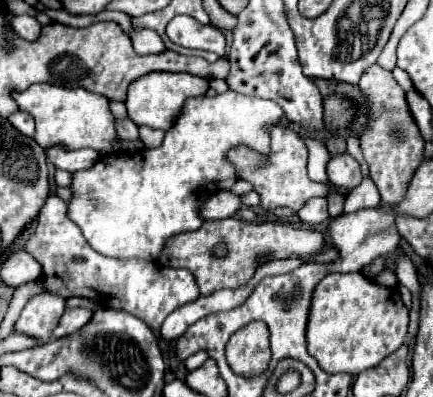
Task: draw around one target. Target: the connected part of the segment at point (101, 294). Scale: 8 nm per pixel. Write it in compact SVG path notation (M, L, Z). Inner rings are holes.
M51 195L43 205L35 223L35 233L25 243L25 249L43 265L41 281L45 291L65 299L85 297L103 307L129 311L151 329L159 329L171 311L199 297L195 277L185 269L157 267L147 259L113 259L91 249L81 229L69 219L67 203L57 195Z

